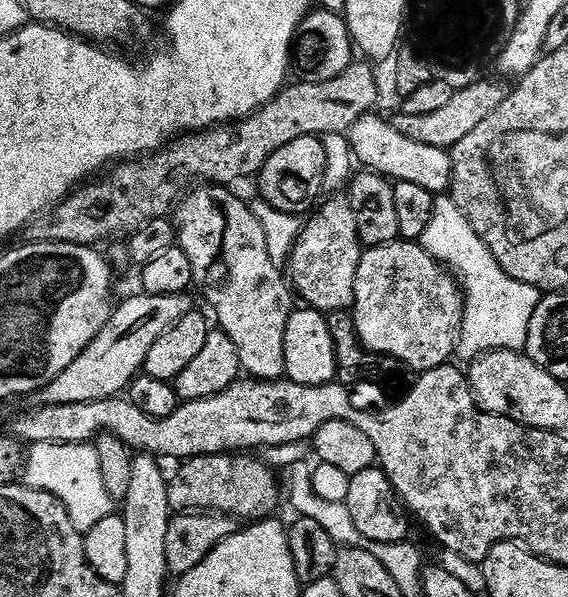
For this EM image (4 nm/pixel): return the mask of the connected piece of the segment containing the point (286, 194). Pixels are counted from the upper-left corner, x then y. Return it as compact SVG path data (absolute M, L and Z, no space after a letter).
M311 135L293 140L291 144L279 148L266 160L265 166L260 170L260 197L271 208L284 214L308 215L318 205L323 194L323 174L327 167L326 155L322 139Z

